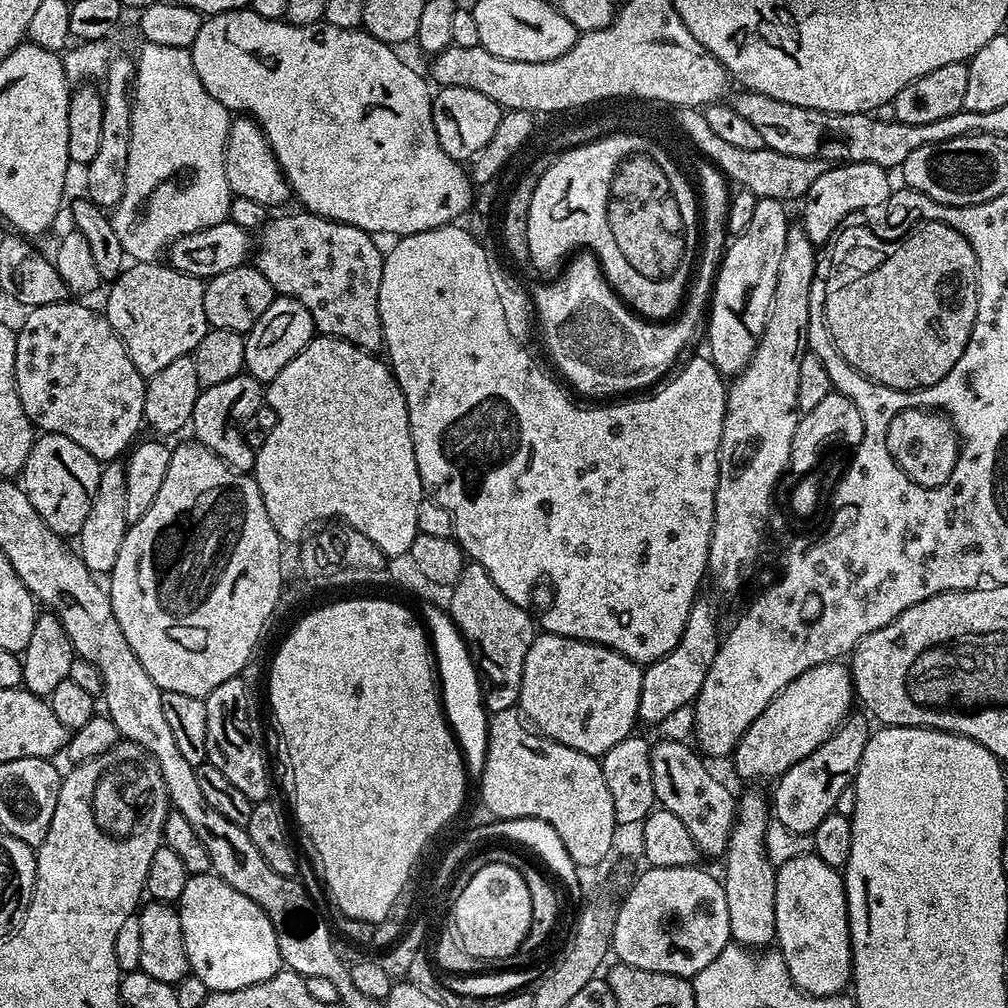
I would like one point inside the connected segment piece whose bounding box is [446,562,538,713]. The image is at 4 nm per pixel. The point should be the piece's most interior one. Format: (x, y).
(497, 632)

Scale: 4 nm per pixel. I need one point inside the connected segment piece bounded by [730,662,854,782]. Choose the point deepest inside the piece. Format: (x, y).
(814, 706)

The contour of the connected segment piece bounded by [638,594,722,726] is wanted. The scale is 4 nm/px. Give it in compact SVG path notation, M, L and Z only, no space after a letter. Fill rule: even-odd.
M697 595L678 646L643 669L642 698L638 700L638 717L643 723L645 720L658 726L678 706L692 704L702 690L702 682L706 682L706 670L710 670L710 662L714 662L714 654L720 649L722 632L716 629L716 604L704 595Z

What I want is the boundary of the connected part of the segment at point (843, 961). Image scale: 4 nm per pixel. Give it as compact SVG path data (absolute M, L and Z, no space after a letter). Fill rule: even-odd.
M814 854L790 858L776 868L774 890L775 943L784 956L786 970L801 993L809 997L839 996L849 987L852 978L852 947L848 929L848 903L844 893L844 877L837 869L826 866Z

